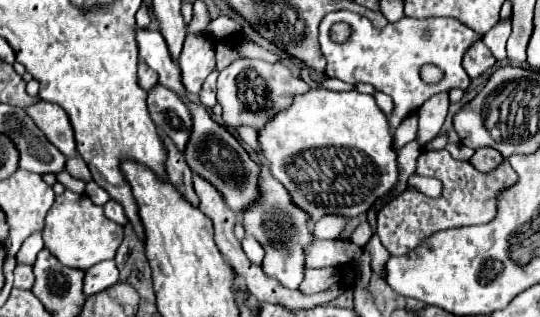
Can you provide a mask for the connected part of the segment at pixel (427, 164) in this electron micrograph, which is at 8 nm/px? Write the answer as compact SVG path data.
M447 149L423 151L417 159L415 173L423 175L423 177L439 179L443 183L443 193L439 199L431 199L431 197L419 193L415 187L407 187L399 197L389 201L377 213L377 235L383 243L383 247L391 255L409 253L435 231L489 223L497 215L497 209L495 209L497 193L501 191L501 187L509 187L517 179L509 161L501 161L493 171L481 173L469 161L453 159Z

